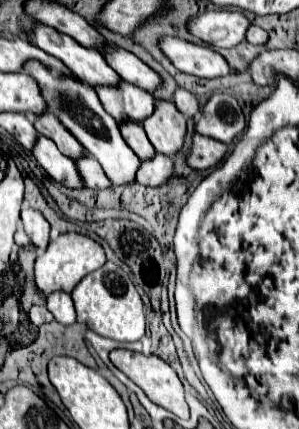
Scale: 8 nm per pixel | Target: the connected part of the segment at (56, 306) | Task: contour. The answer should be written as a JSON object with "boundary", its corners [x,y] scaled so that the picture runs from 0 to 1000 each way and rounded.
{"boundary":[[[181,678],[161,688],[161,725],[181,734],[181,744],[207,758],[241,758],[254,748],[254,730],[247,730],[247,706],[234,683],[214,678]]]}

